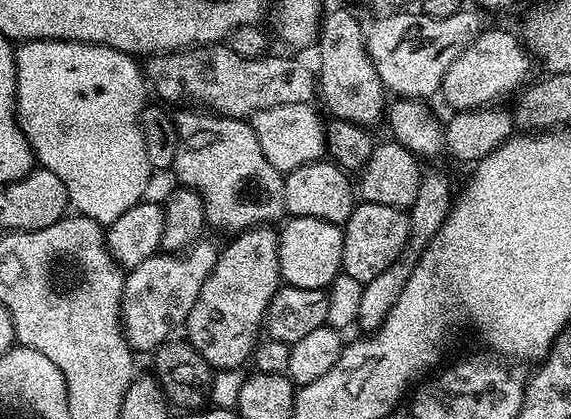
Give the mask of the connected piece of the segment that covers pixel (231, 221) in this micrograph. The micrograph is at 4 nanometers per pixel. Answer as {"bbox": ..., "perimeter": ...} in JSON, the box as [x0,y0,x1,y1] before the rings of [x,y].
{"bbox":[172,109,286,233],"perimeter":[[[181,109],[176,112],[175,120],[178,135],[178,149],[175,153],[172,170],[177,171],[176,182],[183,187],[189,187],[192,191],[197,191],[203,197],[203,205],[205,206],[205,222],[210,228],[213,227],[217,231],[231,231],[229,233],[238,233],[245,231],[248,227],[260,227],[262,225],[276,224],[276,219],[280,220],[286,214],[285,210],[285,175],[275,169],[275,165],[271,165],[271,161],[267,161],[267,157],[263,157],[263,149],[259,147],[259,137],[255,137],[255,129],[252,122],[244,119],[232,119],[226,115],[219,115],[212,111],[204,109]]]}

